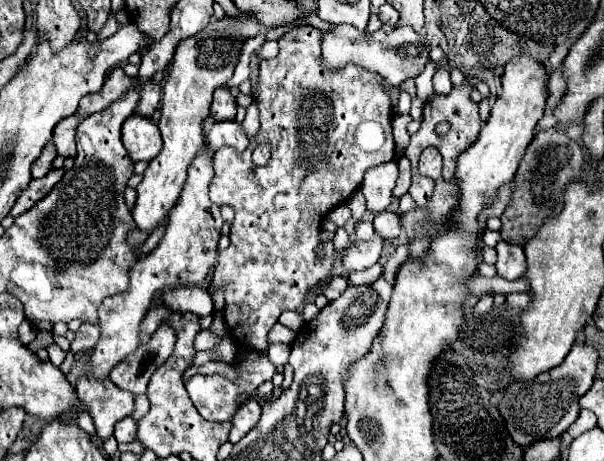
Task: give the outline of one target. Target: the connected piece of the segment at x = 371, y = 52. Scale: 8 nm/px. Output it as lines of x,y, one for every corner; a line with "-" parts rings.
343,24
343,26
337,26
333,32
323,34
321,50
323,50
327,70
335,70
347,62
353,62
371,72
377,72
391,86
399,86
407,78
417,78
429,60
429,44
427,44
425,36
417,34
413,28
395,28
391,32
379,30
371,36
367,36
365,32
347,28

